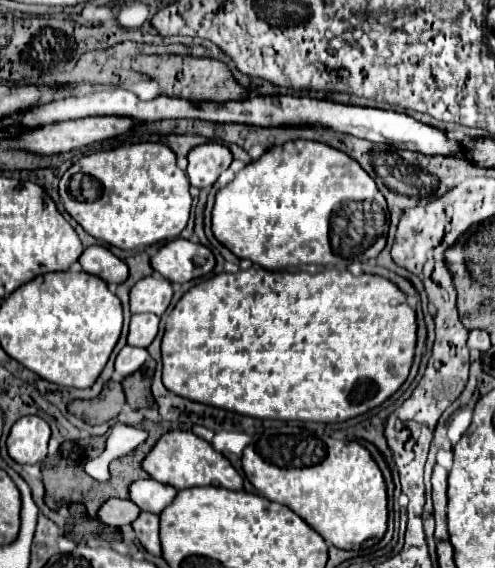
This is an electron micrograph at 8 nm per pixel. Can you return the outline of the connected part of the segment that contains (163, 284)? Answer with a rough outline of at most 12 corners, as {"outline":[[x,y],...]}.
{"outline":[[142,278],[130,290],[132,314],[162,316],[174,288],[166,278]]}

